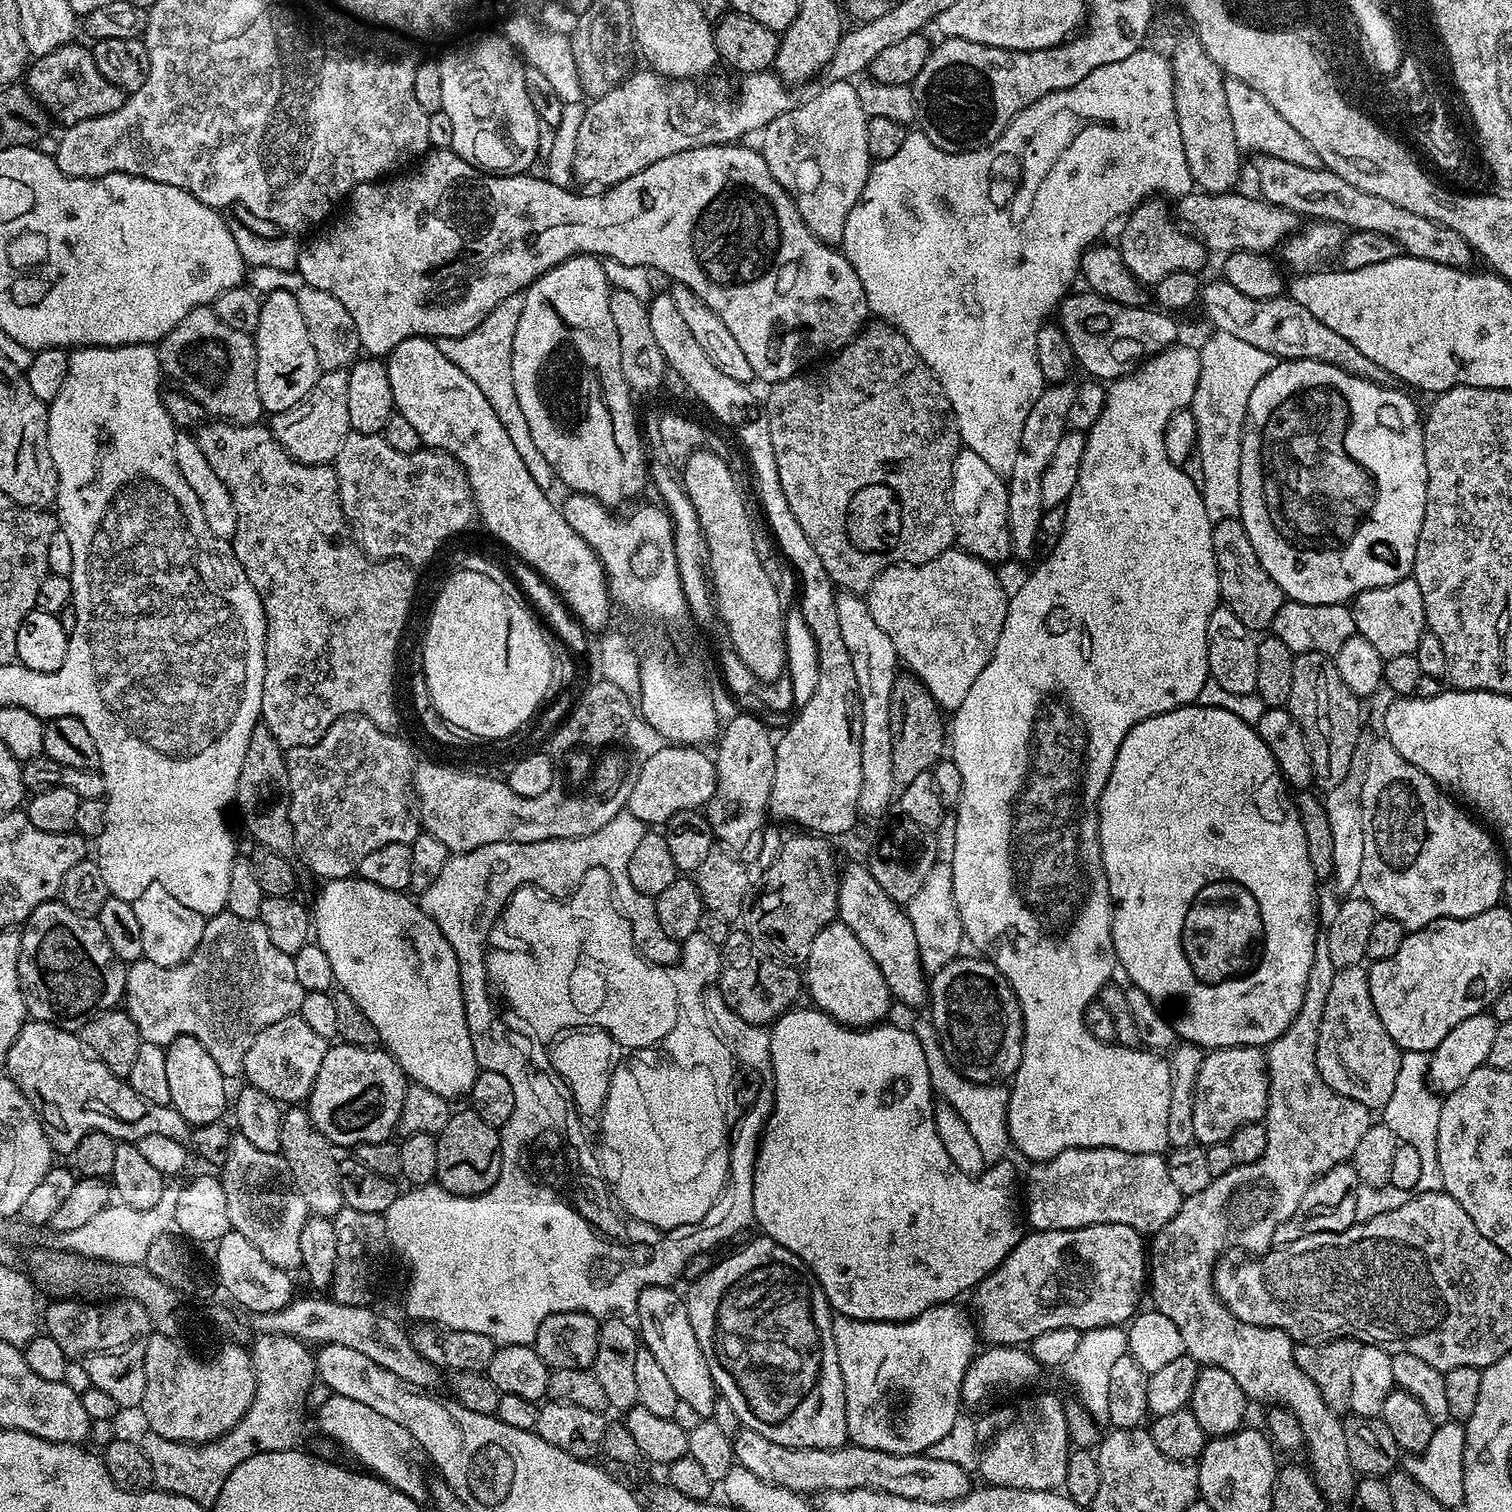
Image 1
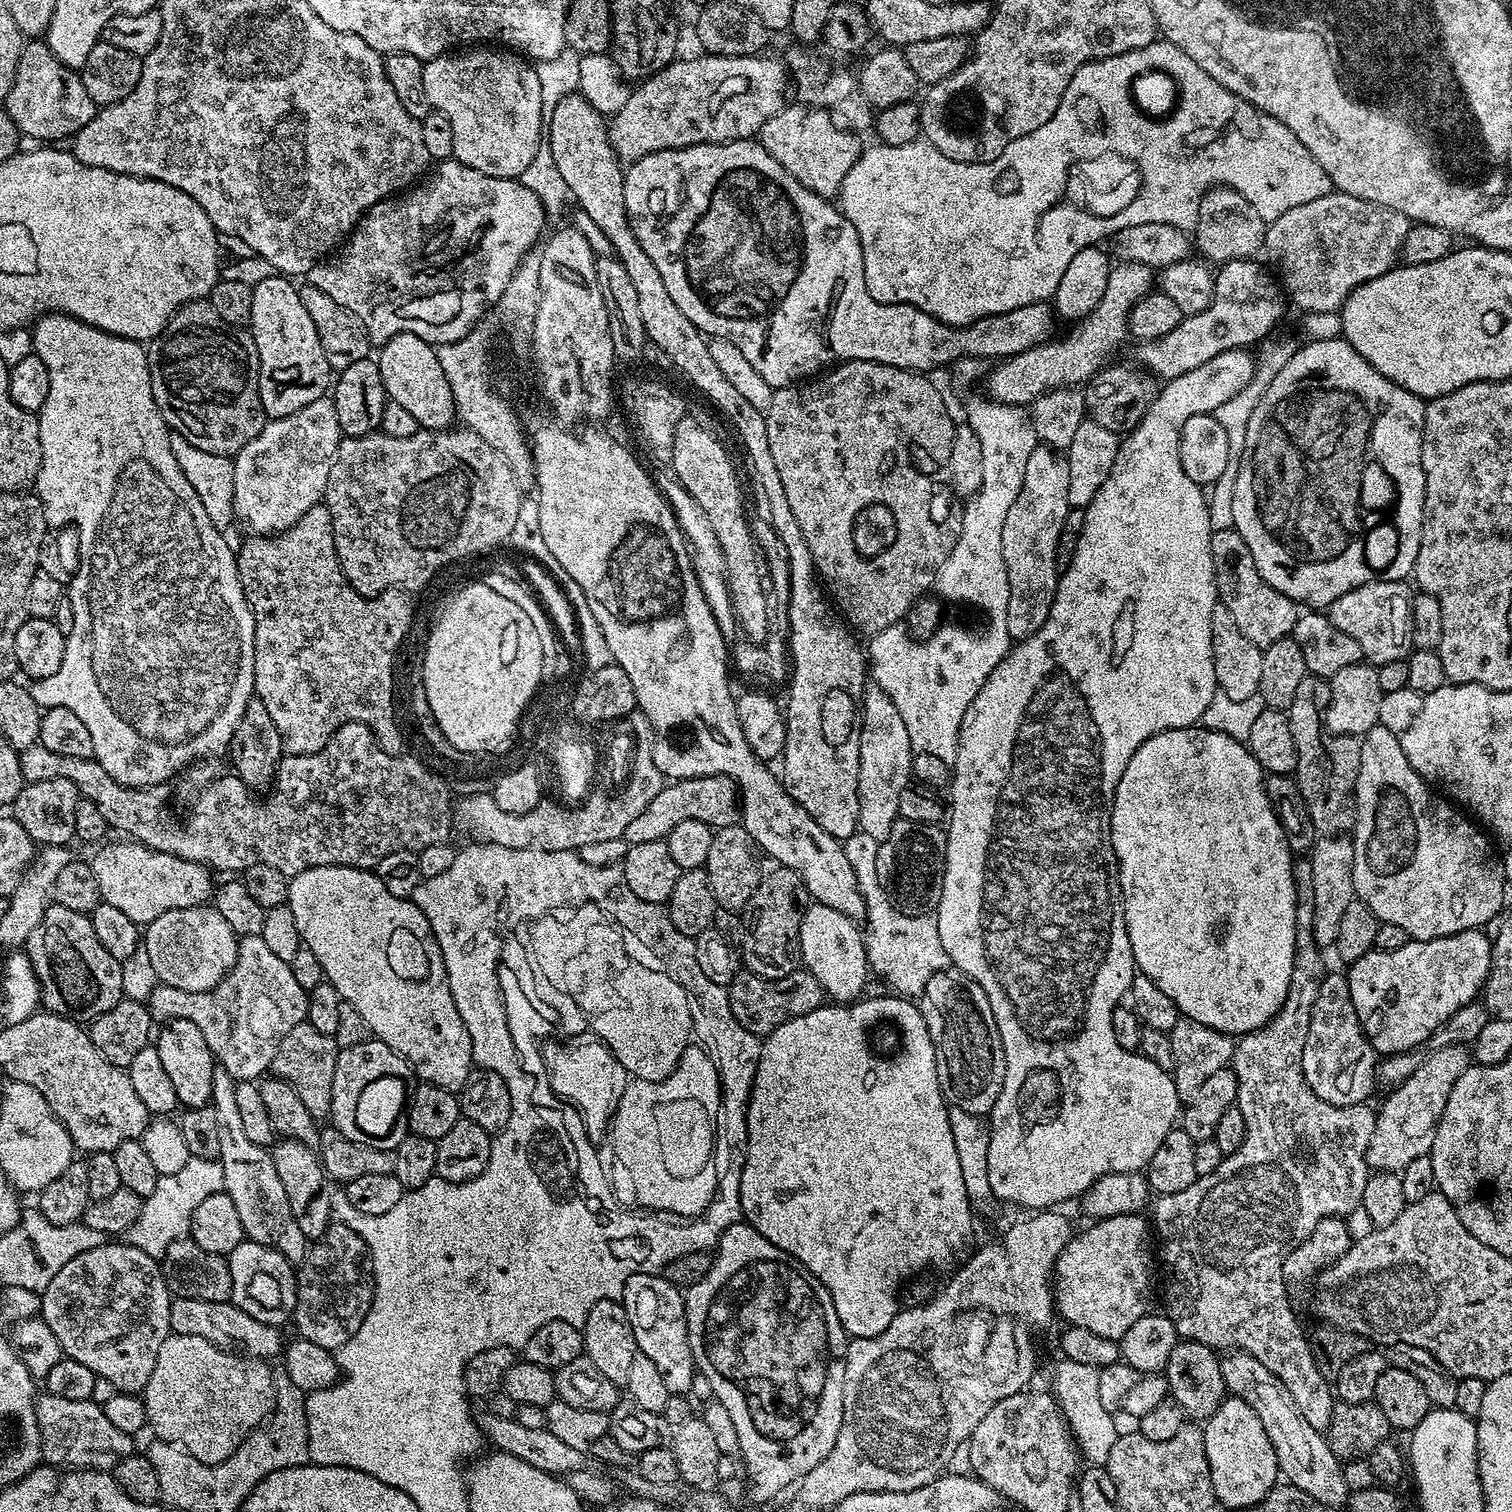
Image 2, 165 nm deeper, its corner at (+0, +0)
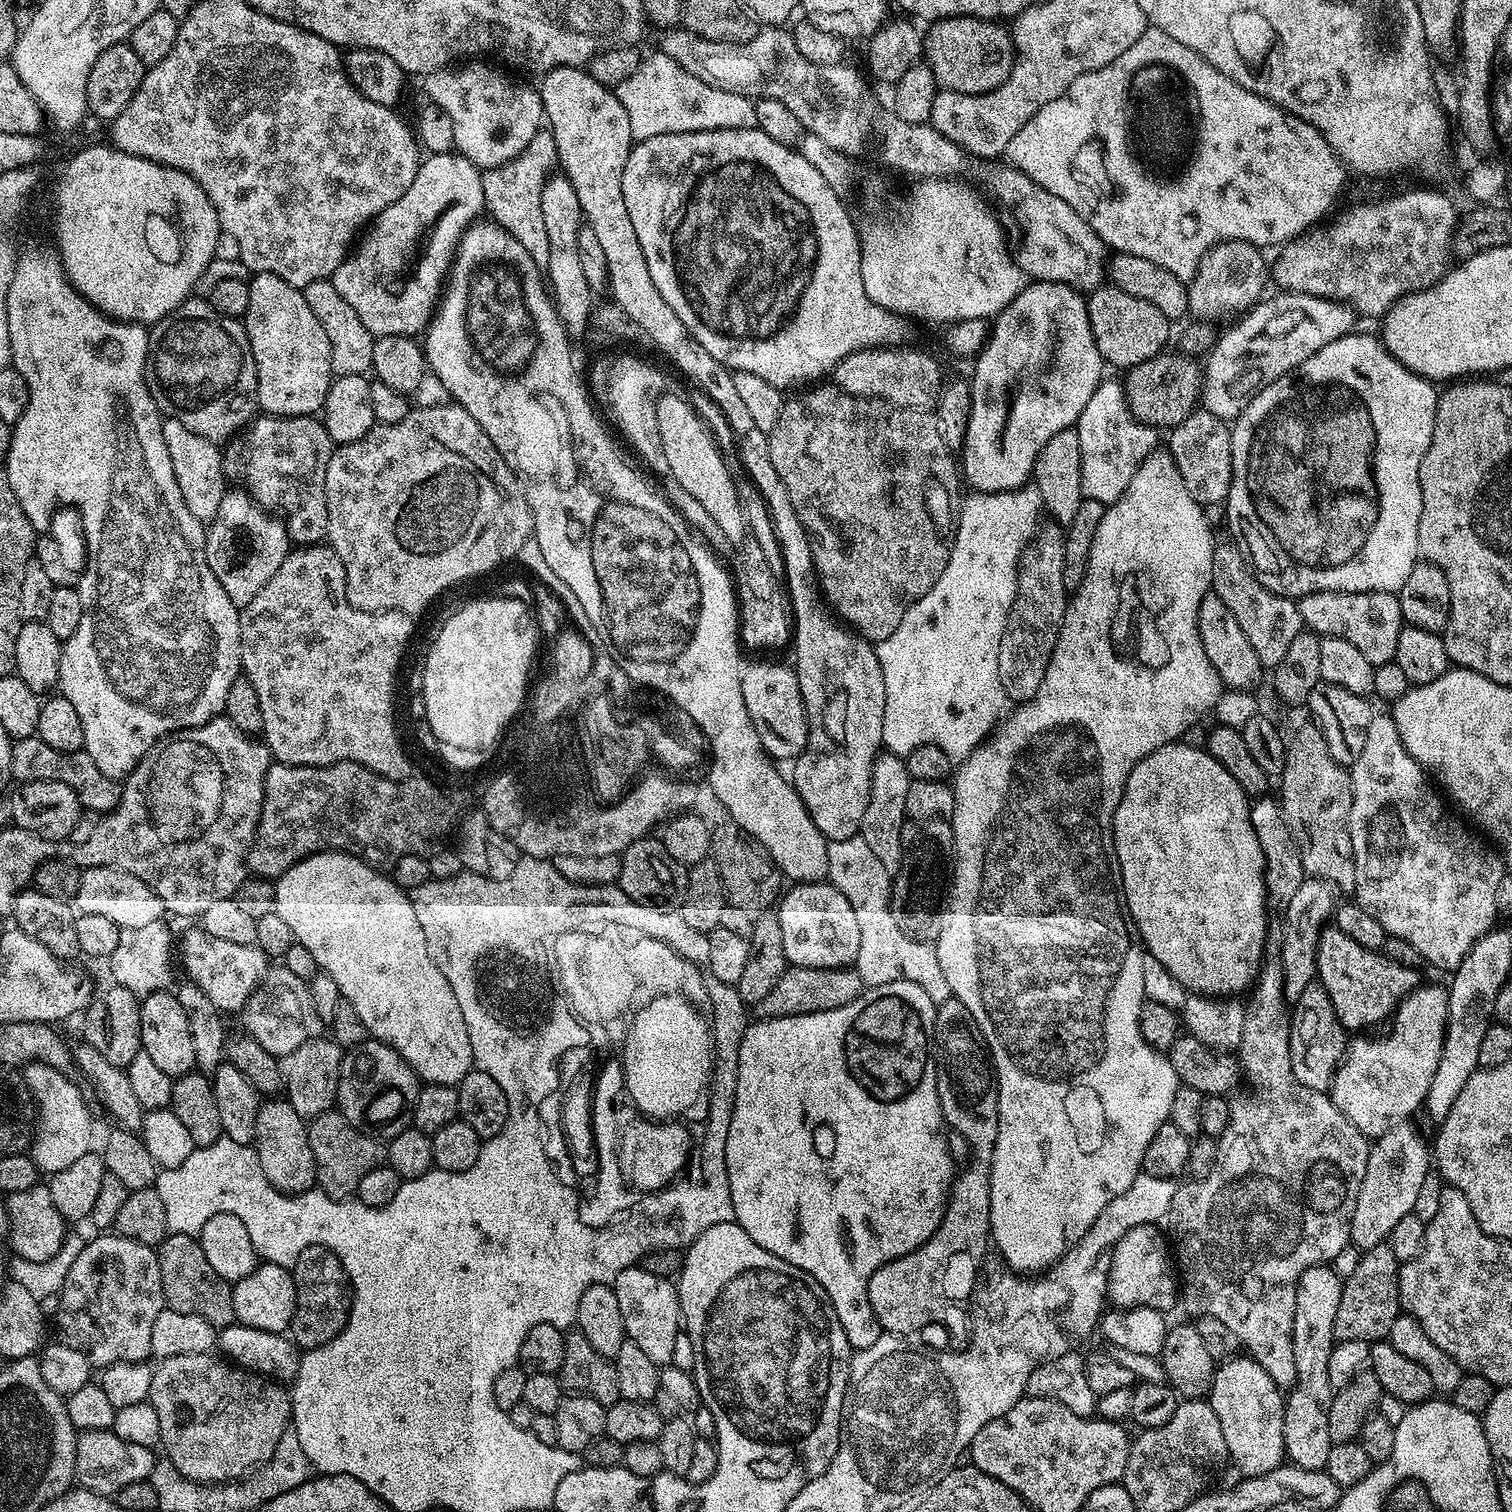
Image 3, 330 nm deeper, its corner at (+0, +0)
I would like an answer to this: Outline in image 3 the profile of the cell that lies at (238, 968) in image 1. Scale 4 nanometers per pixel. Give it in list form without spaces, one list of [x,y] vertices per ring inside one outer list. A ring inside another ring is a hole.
[[[283,966],[273,967],[264,977],[256,995],[244,1005],[243,1016],[243,1031],[253,1036],[262,1050],[270,1050],[278,1058],[298,1050],[306,1042],[321,1039],[320,1031],[326,1028],[318,1018],[318,1010],[314,1010],[314,998],[310,998],[307,983],[302,978],[294,978]]]

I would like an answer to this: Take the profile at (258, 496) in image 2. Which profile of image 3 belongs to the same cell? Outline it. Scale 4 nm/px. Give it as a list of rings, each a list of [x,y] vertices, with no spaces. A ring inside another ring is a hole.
[[[243,489],[227,491],[218,514],[205,533],[207,562],[226,594],[237,607],[249,604],[262,586],[274,576],[292,549],[287,528],[281,519],[271,516]]]

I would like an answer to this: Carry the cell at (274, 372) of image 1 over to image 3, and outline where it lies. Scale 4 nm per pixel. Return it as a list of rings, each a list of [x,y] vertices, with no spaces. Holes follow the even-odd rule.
[[[258,272],[251,277],[250,306],[242,318],[244,329],[248,331],[248,341],[256,363],[256,403],[270,416],[311,416],[319,413],[326,402],[334,373],[330,338],[322,330],[322,322],[314,318],[314,310],[306,306],[303,291],[290,282],[269,272]]]

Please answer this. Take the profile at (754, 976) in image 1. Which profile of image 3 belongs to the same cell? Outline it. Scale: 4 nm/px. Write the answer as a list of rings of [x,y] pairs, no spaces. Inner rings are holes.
[[[789,967],[778,980],[778,984],[774,986],[774,990],[762,998],[754,1006],[754,1012],[757,1017],[765,1020],[773,1020],[774,1018],[786,1018],[787,1016],[801,1016],[802,1014],[814,1014],[822,1010],[838,1010],[838,1006],[846,1006],[850,1002],[854,1002],[865,991],[865,984],[862,978],[856,972],[855,967],[847,968],[797,968]]]

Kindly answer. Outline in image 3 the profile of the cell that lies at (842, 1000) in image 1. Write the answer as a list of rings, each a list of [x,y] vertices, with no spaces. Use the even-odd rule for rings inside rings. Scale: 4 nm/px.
[[[831,882],[792,886],[779,897],[774,917],[782,930],[782,946],[789,965],[797,968],[847,968],[858,958],[860,935],[854,919],[854,906],[846,902]]]

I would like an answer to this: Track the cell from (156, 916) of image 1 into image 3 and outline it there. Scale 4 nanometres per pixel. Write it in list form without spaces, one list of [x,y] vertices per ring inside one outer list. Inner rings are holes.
[[[203,927],[192,928],[184,937],[179,937],[180,960],[184,963],[184,972],[191,983],[196,984],[218,1006],[221,1013],[239,1013],[244,1005],[256,995],[264,977],[270,971],[270,958],[256,947],[238,946],[236,942],[225,942],[222,938],[214,938],[214,934],[206,934]]]

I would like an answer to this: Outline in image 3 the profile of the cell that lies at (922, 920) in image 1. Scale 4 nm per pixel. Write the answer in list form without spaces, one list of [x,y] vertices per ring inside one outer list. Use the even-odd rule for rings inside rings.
[[[857,834],[845,840],[834,840],[828,845],[828,875],[827,879],[842,894],[846,894],[846,902],[854,906],[854,919],[858,922],[858,934],[860,945],[858,946],[858,958],[854,965],[856,972],[862,978],[862,982],[868,988],[877,988],[890,982],[905,980],[914,982],[930,994],[930,1002],[938,1006],[950,999],[948,983],[942,974],[942,966],[938,966],[938,954],[932,944],[914,942],[898,930],[898,922],[894,922],[892,913],[892,882],[893,877],[888,874],[886,867],[878,862],[878,857],[866,846],[863,838]]]

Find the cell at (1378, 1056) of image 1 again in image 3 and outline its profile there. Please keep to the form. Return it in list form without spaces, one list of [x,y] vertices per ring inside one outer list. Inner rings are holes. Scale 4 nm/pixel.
[[[1313,982],[1306,986],[1300,999],[1295,1001],[1290,1027],[1292,1033],[1288,1045],[1292,1051],[1294,1074],[1302,1082],[1302,1086],[1313,1088],[1315,1092],[1327,1093],[1332,1086],[1332,1075],[1339,1068],[1340,1061],[1344,1059],[1346,1029],[1340,1023],[1323,984]]]

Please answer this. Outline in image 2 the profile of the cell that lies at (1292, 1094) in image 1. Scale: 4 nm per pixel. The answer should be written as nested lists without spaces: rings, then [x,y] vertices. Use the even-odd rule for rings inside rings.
[[[1308,858],[1297,859],[1293,863],[1292,869],[1296,879],[1296,949],[1294,950],[1293,970],[1290,974],[1290,990],[1286,994],[1286,1002],[1282,1002],[1278,1014],[1274,1014],[1274,1018],[1270,1018],[1270,1022],[1266,1022],[1258,1030],[1244,1033],[1243,1036],[1235,1041],[1236,1049],[1232,1055],[1230,1065],[1233,1074],[1236,1076],[1235,1107],[1240,1108],[1242,1110],[1242,1118],[1246,1118],[1246,1138],[1237,1152],[1224,1157],[1224,1160],[1218,1166],[1218,1170],[1214,1170],[1214,1174],[1197,1176],[1193,1184],[1186,1186],[1186,1190],[1182,1190],[1178,1194],[1161,1196],[1155,1201],[1157,1204],[1154,1232],[1158,1237],[1159,1247],[1160,1244],[1164,1247],[1164,1268],[1168,1271],[1164,1276],[1165,1309],[1163,1308],[1163,1311],[1168,1319],[1176,1325],[1177,1337],[1193,1340],[1194,1342],[1202,1342],[1217,1350],[1239,1350],[1258,1358],[1258,1361],[1262,1362],[1271,1373],[1276,1374],[1286,1384],[1287,1389],[1290,1390],[1290,1395],[1294,1397],[1294,1402],[1298,1402],[1298,1410],[1302,1410],[1302,1414],[1306,1417],[1306,1422],[1310,1422],[1310,1426],[1314,1426],[1314,1430],[1327,1433],[1329,1426],[1331,1426],[1331,1412],[1337,1404],[1334,1399],[1334,1388],[1330,1381],[1318,1370],[1318,1366],[1314,1362],[1312,1345],[1306,1335],[1306,1328],[1304,1332],[1299,1318],[1296,1317],[1295,1310],[1292,1309],[1291,1302],[1288,1301],[1287,1294],[1289,1295],[1289,1293],[1286,1291],[1282,1266],[1284,1265],[1284,1259],[1301,1242],[1308,1239],[1309,1234],[1314,1230],[1314,1226],[1318,1226],[1318,1222],[1322,1222],[1322,1218],[1330,1218],[1331,1216],[1344,1218],[1347,1217],[1349,1212],[1353,1212],[1355,1208],[1361,1207],[1364,1191],[1366,1190],[1366,1182],[1370,1175],[1368,1147],[1370,1146],[1370,1134],[1374,1134],[1376,1112],[1373,1109],[1368,1109],[1369,1105],[1367,1103],[1334,1106],[1330,1102],[1318,1098],[1318,1094],[1314,1094],[1314,1090],[1310,1090],[1310,1086],[1302,1074],[1302,1050],[1306,1046],[1306,1034],[1310,1034],[1310,1014],[1314,1014],[1314,998],[1318,998],[1318,986],[1324,980],[1326,967],[1324,968],[1323,954],[1325,953],[1315,941],[1313,934],[1315,910],[1311,862]]]

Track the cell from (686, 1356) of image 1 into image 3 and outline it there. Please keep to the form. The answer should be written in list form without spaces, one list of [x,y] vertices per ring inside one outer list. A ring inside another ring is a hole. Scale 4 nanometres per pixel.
[[[642,1266],[622,1270],[614,1282],[618,1306],[622,1310],[624,1335],[650,1357],[650,1362],[661,1366],[671,1365],[674,1358],[674,1338],[682,1330],[680,1294],[671,1279],[652,1274]]]

